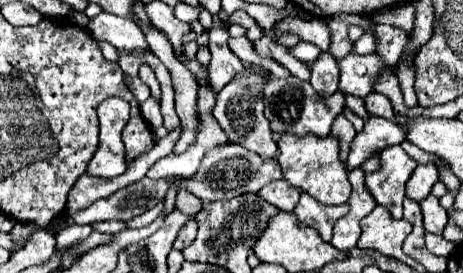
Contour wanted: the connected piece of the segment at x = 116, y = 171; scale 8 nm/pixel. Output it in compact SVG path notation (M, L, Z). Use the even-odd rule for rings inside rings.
M110 97L98 107L100 145L88 163L86 175L112 179L126 171L121 132L130 118L130 109L130 104L118 97Z

